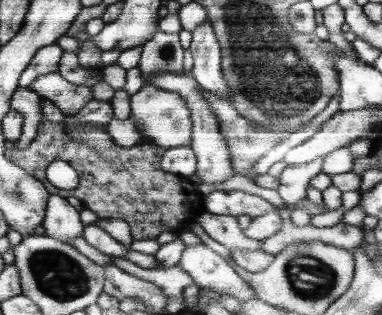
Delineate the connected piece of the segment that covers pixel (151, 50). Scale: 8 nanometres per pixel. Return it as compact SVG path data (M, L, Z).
M167 32L157 33L148 42L142 45L142 52L138 68L140 70L140 76L143 80L143 84L151 84L149 78L153 74L164 74L169 73L171 76L177 75L179 72L183 72L182 60L184 56L185 48L179 41L179 33L168 34Z

